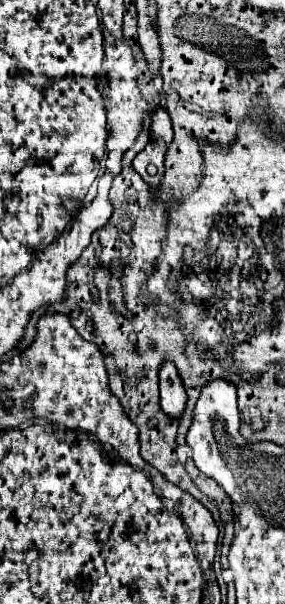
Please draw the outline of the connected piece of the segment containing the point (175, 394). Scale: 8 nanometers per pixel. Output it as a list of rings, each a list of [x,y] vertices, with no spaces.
[[[163,363],[161,373],[161,409],[169,415],[179,419],[185,411],[185,403],[187,403],[187,393],[183,389],[181,377],[177,373],[177,369],[171,363]]]

